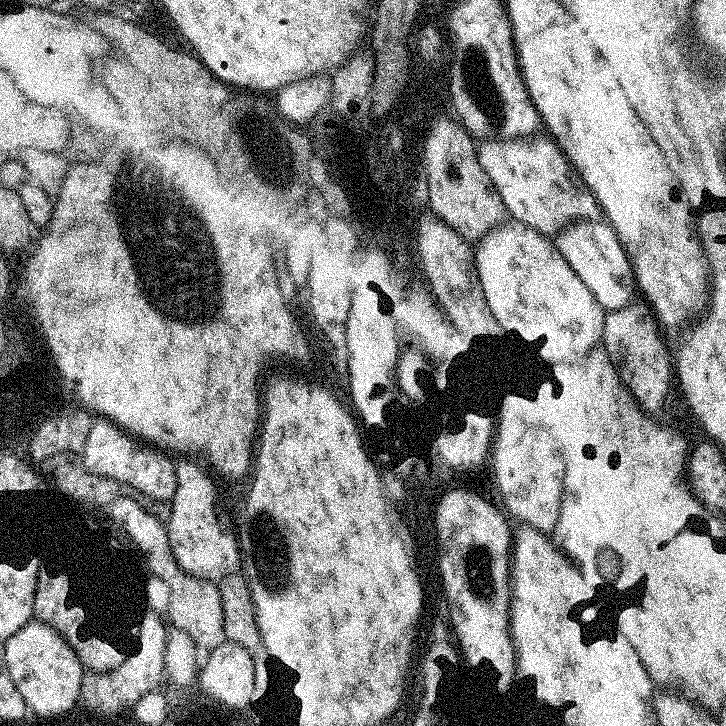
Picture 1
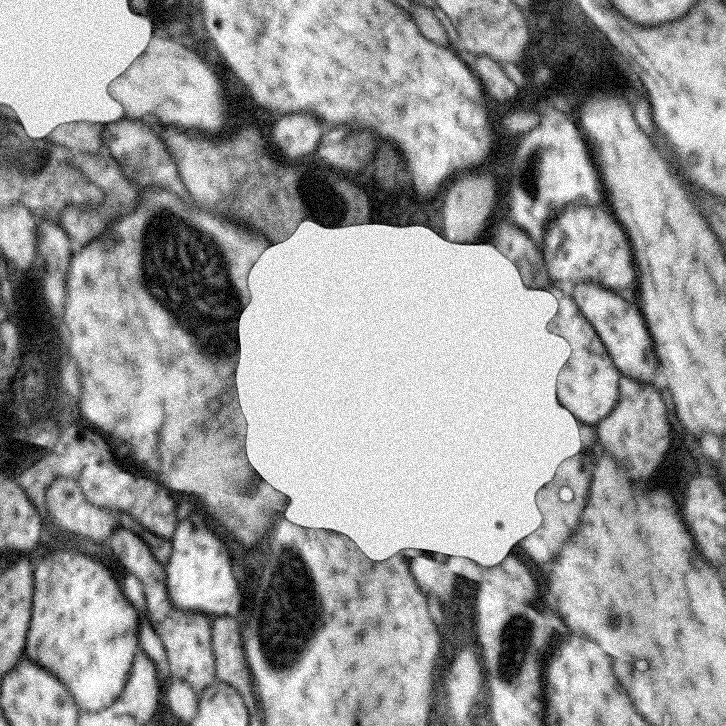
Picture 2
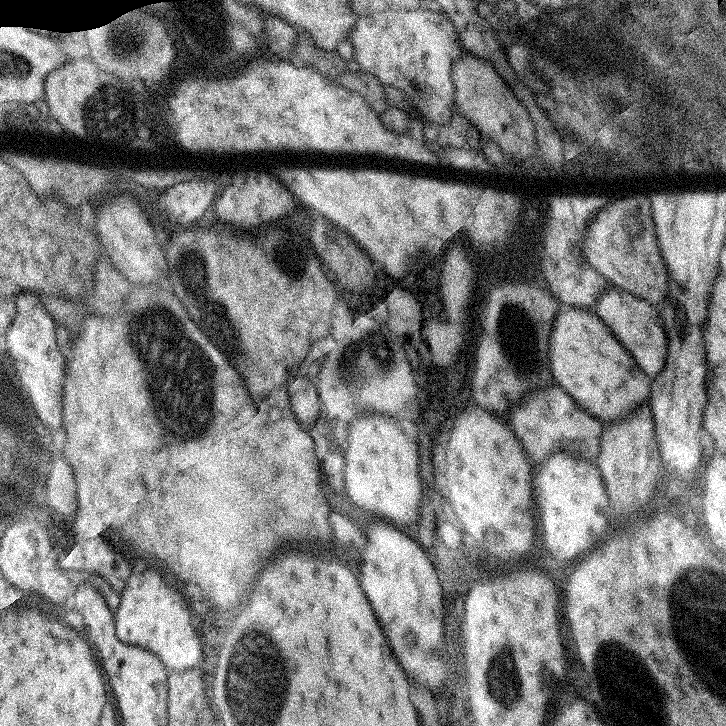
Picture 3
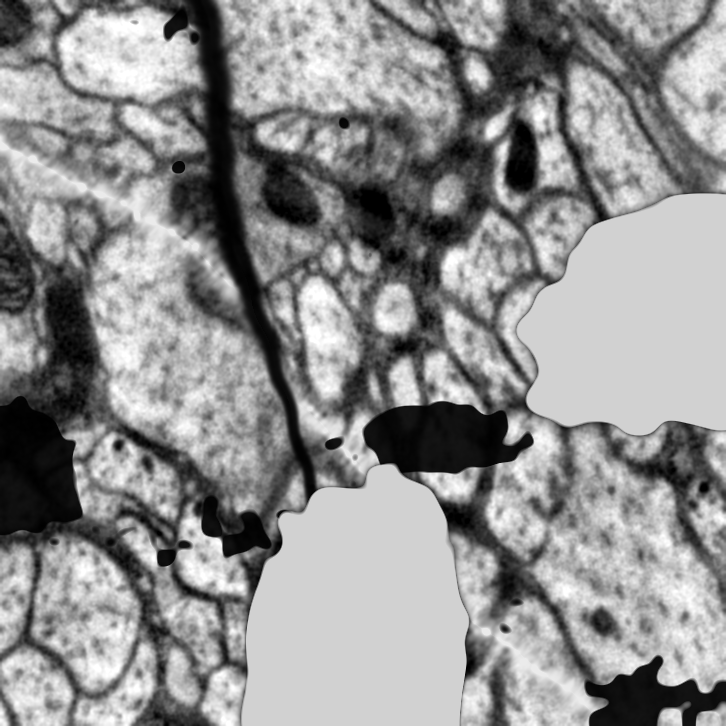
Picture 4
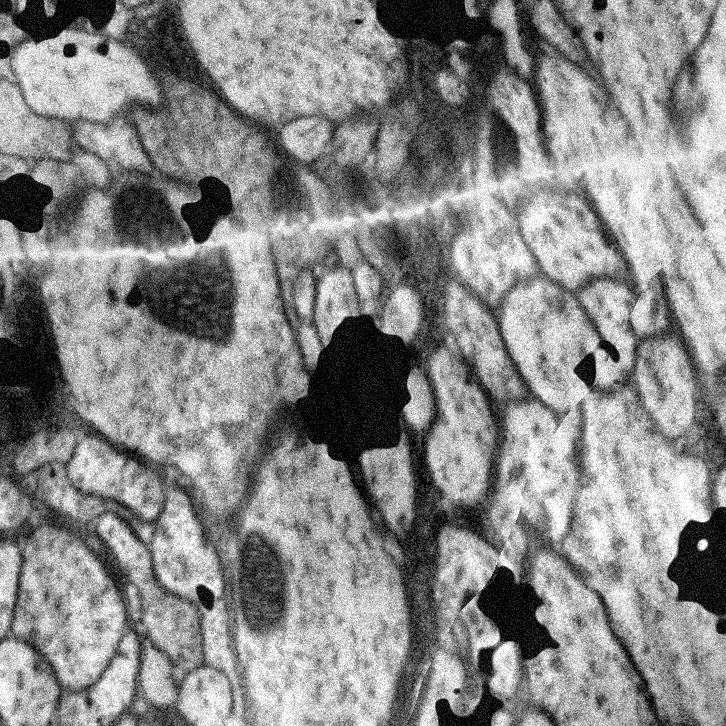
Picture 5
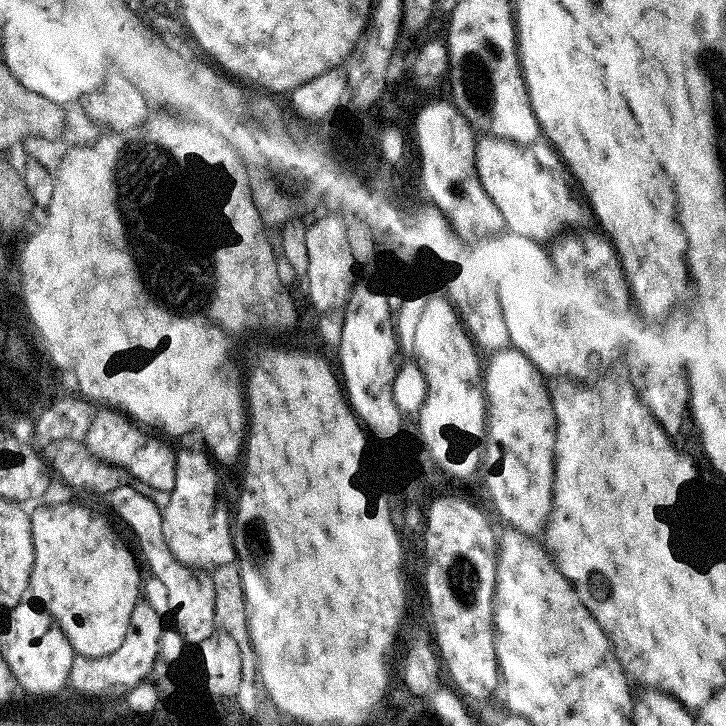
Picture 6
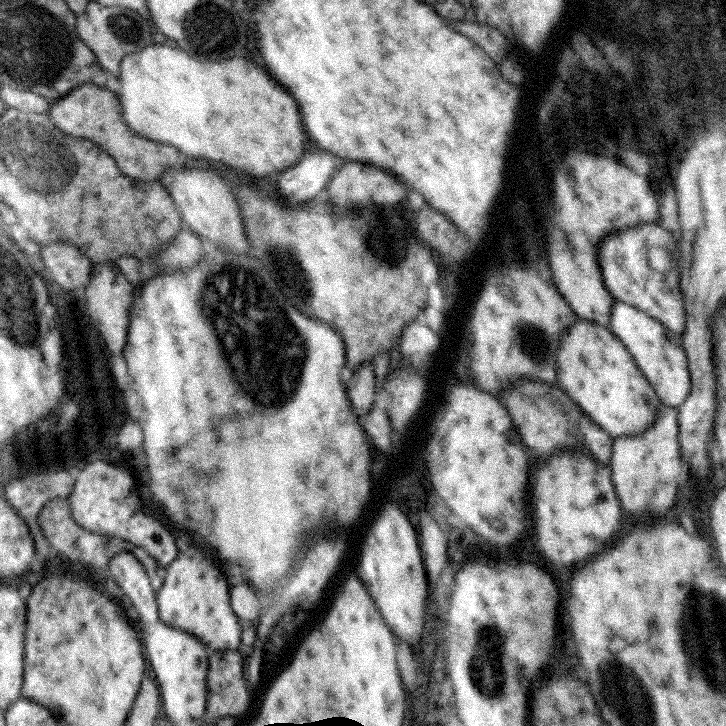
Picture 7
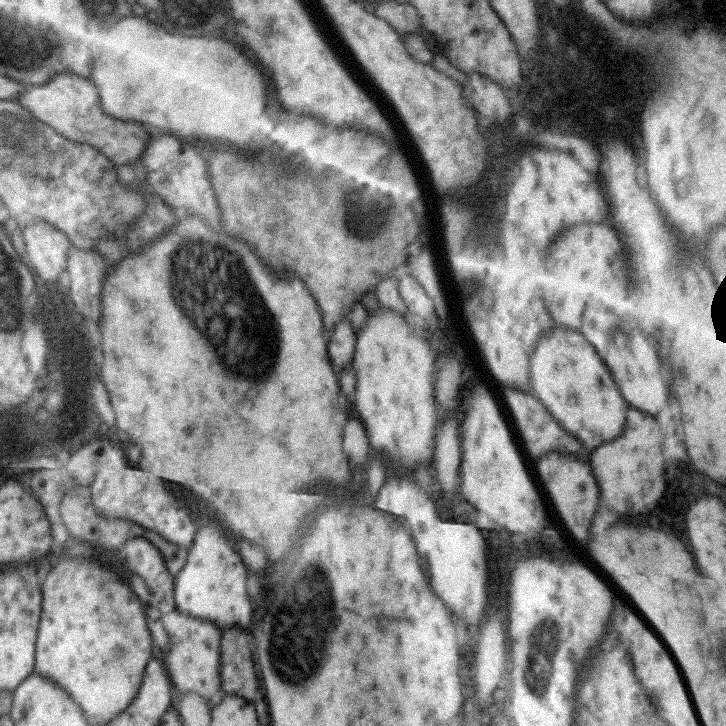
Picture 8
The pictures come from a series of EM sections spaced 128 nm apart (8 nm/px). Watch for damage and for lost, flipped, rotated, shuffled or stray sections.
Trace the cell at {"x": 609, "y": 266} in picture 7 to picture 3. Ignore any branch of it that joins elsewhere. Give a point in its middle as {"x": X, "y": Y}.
{"x": 638, "y": 268}

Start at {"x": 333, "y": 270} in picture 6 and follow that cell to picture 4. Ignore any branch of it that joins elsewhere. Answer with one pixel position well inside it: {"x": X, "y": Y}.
{"x": 334, "y": 348}

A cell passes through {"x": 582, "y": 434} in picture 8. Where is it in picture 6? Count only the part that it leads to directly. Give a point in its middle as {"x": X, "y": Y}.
{"x": 551, "y": 314}

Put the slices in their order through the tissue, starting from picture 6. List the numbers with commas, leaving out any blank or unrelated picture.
6, 1, 5, 4, 2, 8, 7, 3

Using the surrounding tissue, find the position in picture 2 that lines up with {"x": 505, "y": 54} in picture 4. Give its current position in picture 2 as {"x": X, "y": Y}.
{"x": 500, "y": 51}

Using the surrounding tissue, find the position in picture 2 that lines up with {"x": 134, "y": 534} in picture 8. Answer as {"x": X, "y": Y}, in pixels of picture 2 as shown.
{"x": 119, "y": 538}

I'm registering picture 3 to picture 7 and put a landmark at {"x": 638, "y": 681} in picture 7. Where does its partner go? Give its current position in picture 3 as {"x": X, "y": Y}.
{"x": 633, "y": 669}

